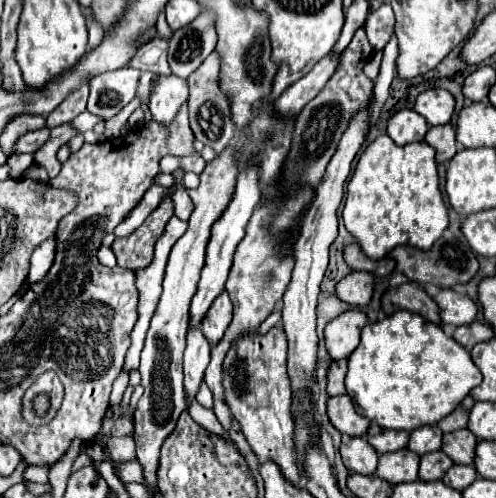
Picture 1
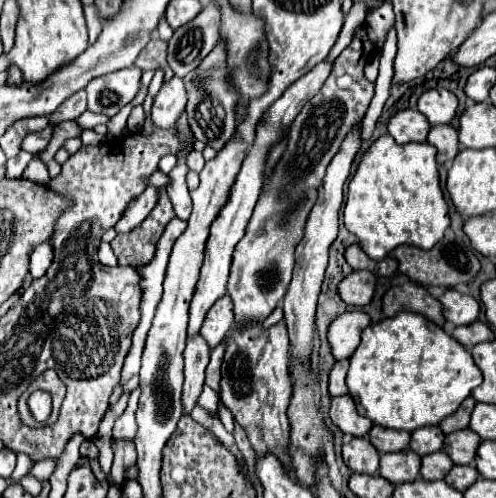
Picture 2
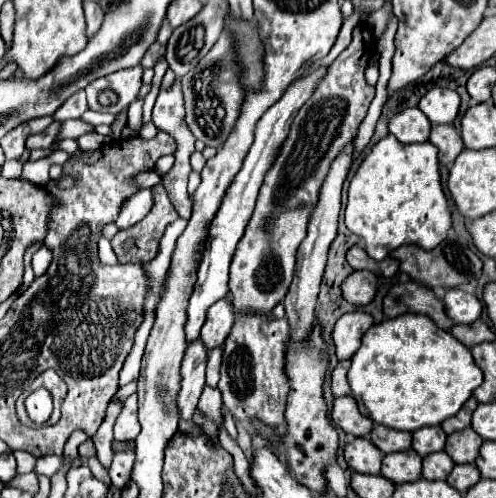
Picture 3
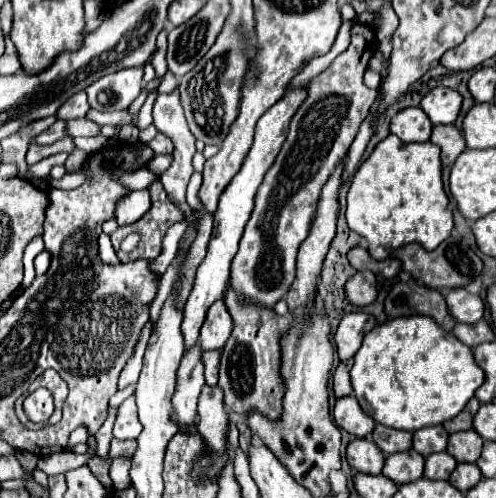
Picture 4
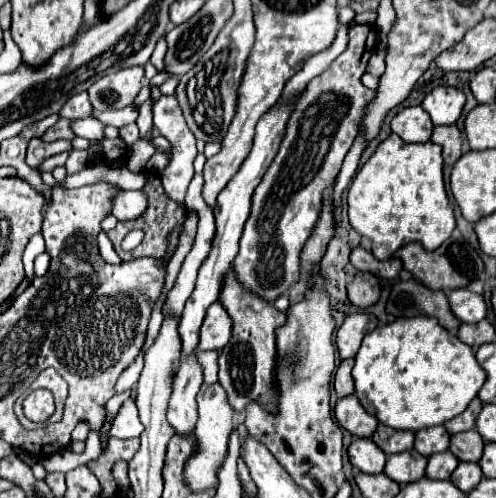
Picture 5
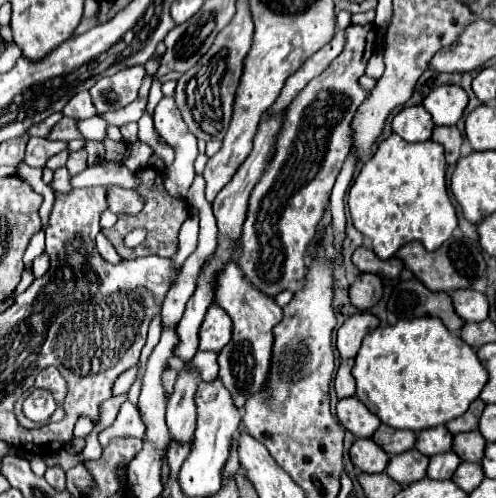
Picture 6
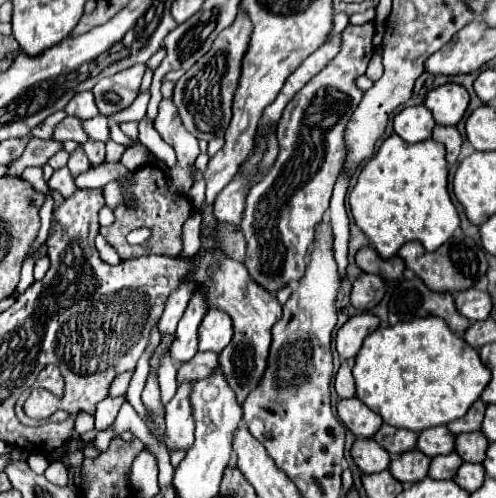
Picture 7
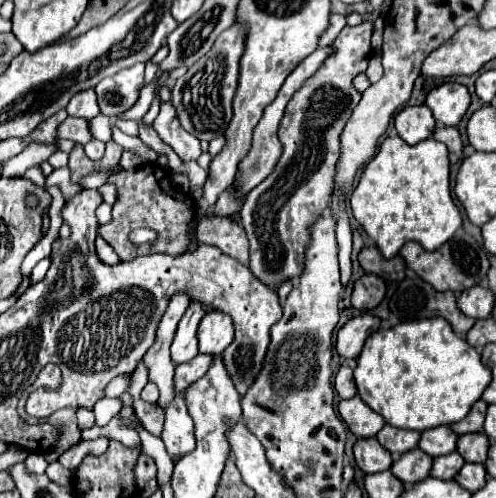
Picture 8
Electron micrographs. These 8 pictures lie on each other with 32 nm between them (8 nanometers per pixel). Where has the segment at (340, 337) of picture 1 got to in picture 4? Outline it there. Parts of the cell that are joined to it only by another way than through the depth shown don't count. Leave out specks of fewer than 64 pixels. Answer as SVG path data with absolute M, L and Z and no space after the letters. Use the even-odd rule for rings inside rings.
M352 312L352 314L344 314L336 332L334 332L334 342L338 348L338 358L340 360L348 360L352 358L360 344L362 338L368 330L372 330L376 324L372 314L364 314L364 312Z

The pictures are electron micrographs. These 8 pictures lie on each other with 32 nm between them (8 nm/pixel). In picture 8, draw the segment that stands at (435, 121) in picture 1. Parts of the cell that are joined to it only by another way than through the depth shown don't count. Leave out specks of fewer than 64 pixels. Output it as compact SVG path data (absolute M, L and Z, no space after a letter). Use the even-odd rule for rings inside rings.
M446 82L428 92L426 106L432 110L438 124L456 126L470 106L470 94L466 86L456 82Z

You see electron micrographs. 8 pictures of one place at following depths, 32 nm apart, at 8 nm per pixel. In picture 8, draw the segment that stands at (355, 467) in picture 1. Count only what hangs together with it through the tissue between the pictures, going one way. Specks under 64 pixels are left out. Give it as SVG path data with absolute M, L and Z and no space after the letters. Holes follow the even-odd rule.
M360 438L354 444L354 460L358 468L366 474L382 472L392 466L392 456L390 452L384 452L380 444L376 444L376 438Z

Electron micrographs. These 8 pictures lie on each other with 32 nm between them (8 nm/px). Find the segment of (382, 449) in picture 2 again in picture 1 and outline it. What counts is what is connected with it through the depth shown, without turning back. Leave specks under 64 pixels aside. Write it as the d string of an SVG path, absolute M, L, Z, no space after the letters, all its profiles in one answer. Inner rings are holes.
M370 424L366 432L366 440L378 454L386 454L386 452L404 450L408 444L408 432L388 432L376 428L376 424Z

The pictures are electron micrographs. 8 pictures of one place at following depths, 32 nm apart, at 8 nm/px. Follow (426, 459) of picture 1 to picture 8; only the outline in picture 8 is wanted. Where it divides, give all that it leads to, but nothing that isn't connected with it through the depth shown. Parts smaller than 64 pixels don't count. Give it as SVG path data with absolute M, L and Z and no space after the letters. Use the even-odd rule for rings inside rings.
M452 452L446 456L436 456L432 462L430 476L440 478L440 480L450 480L456 476L456 472L462 468L462 464L464 464L464 458L458 452Z

